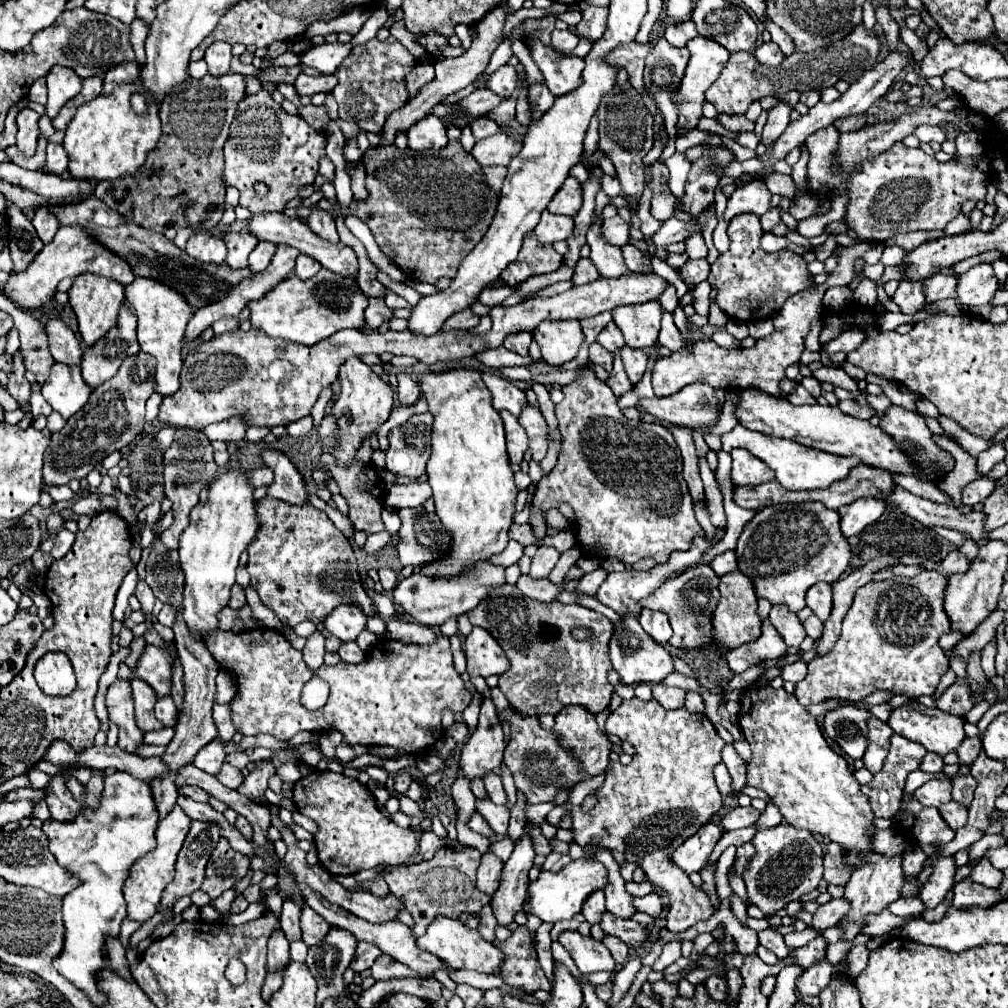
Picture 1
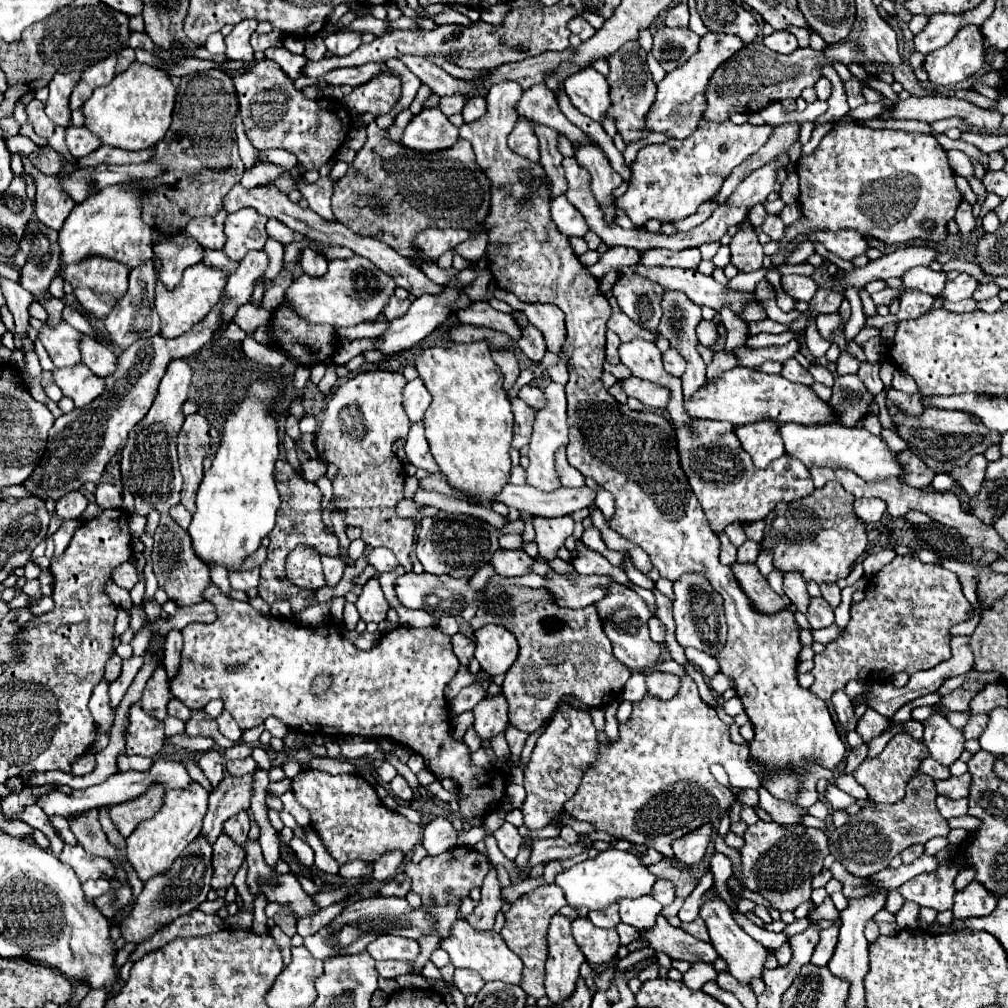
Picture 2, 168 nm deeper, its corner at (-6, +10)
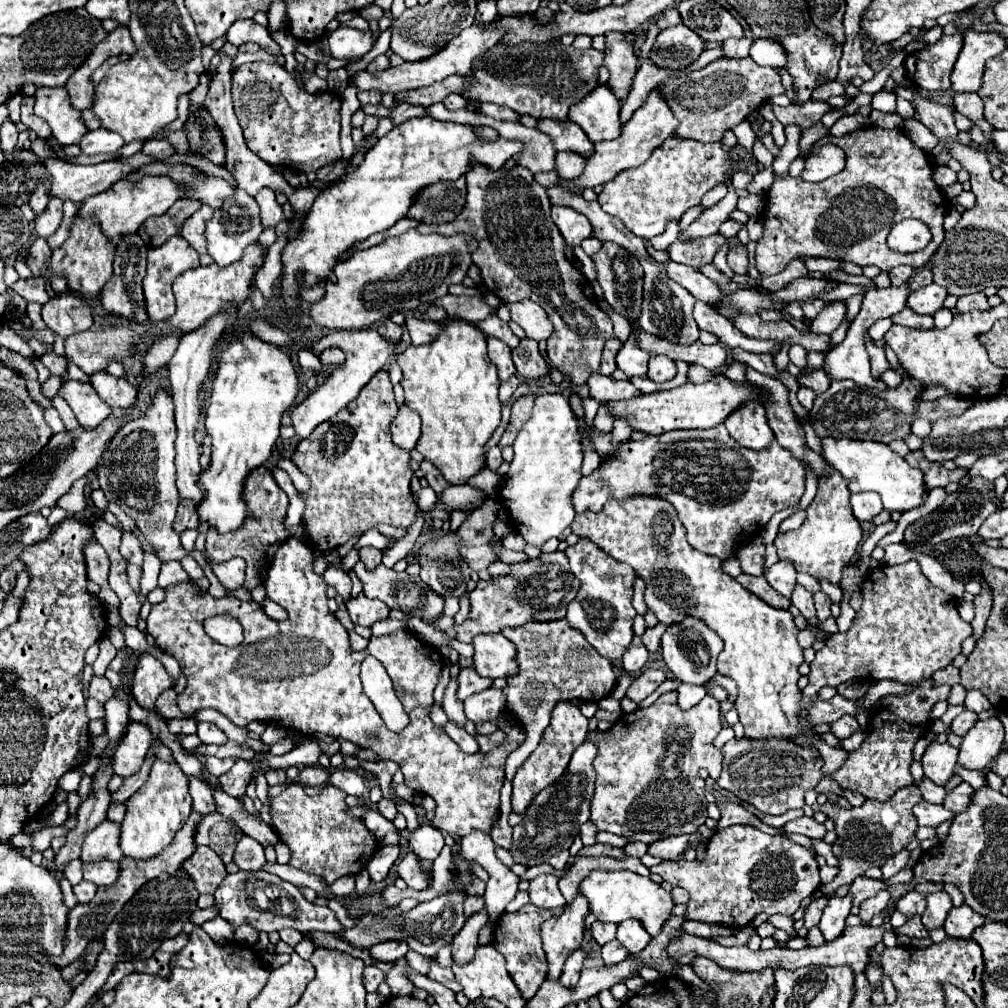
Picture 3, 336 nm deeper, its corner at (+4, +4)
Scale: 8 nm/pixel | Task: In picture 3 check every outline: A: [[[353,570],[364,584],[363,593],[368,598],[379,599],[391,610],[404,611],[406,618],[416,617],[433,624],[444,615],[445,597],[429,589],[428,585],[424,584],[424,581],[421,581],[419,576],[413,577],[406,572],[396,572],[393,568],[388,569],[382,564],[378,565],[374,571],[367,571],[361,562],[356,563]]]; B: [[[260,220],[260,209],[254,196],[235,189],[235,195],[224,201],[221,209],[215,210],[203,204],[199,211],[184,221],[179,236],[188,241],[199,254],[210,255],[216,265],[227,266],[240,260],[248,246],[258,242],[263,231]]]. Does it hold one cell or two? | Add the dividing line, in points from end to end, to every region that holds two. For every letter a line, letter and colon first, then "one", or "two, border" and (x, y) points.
A: one
B: two, border (215, 210), (205, 225), (204, 233), (207, 242), (207, 252)

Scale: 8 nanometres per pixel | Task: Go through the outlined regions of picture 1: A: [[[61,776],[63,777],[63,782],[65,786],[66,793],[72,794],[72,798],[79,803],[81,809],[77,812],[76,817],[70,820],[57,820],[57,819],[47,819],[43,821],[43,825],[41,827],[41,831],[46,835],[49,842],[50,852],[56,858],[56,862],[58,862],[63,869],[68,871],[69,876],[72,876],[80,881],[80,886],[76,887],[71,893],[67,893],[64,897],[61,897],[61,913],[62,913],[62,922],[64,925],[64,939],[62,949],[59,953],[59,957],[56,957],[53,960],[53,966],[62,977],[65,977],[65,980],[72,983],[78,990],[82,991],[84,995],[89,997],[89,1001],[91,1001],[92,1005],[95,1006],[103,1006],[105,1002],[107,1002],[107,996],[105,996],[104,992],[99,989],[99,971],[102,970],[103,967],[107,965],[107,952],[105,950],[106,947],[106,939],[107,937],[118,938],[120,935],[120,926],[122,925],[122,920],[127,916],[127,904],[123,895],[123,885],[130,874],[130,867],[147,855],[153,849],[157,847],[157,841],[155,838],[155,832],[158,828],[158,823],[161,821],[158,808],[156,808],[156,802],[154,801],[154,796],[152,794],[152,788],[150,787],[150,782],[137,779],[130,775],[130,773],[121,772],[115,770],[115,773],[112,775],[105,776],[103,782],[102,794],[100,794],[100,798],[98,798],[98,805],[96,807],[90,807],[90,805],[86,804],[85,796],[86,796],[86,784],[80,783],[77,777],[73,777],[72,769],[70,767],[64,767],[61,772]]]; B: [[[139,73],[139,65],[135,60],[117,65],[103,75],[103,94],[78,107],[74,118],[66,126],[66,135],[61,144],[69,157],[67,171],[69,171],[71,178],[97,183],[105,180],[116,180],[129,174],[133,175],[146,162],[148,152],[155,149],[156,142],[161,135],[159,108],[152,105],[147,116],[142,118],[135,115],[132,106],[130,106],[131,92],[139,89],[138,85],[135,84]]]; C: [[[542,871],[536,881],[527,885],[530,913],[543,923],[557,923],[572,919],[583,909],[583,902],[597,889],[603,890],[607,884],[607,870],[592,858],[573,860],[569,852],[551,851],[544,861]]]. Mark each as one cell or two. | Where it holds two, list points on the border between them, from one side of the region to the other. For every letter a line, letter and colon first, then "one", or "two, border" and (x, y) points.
A: one
B: two, border (134, 84), (119, 84), (109, 93), (103, 94)
C: two, border (572, 859), (555, 871), (542, 870)

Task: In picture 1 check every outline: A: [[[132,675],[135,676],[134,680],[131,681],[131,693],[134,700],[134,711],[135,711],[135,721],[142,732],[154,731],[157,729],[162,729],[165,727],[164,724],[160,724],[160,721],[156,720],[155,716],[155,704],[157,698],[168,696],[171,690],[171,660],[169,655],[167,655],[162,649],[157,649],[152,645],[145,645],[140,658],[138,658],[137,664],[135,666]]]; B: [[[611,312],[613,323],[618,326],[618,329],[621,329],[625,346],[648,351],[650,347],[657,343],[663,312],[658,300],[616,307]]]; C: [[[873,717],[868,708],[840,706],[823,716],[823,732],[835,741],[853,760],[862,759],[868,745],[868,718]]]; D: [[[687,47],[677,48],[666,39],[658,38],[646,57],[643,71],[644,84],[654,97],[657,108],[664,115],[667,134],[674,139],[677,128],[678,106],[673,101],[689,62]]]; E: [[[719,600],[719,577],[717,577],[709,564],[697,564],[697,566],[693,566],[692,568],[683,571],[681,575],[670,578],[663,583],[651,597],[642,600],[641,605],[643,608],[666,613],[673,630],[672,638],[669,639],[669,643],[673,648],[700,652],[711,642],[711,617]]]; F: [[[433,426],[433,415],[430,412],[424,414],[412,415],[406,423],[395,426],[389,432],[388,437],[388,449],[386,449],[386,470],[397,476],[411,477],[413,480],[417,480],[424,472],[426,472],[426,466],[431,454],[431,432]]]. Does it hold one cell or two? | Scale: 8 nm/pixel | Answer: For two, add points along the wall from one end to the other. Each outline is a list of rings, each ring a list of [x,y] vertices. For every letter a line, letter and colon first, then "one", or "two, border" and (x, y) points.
A: two, border (135, 678), (143, 680), (155, 692), (157, 697)
B: one
C: one
D: one
E: one
F: one

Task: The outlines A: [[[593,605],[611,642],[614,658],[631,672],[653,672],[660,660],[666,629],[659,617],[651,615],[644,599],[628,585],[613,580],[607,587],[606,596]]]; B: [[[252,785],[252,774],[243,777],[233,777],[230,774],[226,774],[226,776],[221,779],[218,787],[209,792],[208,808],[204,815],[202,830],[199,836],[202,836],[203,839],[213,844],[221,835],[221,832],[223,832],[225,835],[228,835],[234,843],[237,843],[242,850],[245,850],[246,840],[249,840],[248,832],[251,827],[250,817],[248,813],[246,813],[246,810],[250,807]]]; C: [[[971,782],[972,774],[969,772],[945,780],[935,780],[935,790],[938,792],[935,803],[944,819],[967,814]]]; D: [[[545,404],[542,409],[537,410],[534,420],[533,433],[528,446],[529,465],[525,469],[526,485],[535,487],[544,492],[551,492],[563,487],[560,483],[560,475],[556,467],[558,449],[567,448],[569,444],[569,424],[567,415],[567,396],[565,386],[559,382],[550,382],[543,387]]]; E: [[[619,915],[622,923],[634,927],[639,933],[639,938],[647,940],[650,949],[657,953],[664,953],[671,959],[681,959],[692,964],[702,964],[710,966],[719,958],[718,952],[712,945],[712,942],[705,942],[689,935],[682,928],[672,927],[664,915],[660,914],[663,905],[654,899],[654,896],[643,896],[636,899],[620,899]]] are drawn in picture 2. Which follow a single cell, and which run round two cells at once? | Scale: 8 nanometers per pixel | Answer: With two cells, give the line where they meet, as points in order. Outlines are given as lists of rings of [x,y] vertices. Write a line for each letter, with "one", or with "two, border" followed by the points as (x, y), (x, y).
A: two, border (652, 615), (647, 620), (648, 634), (661, 646)
B: two, border (245, 810), (233, 814), (221, 827), (222, 831)
C: two, border (938, 795), (951, 799), (966, 798)
D: one
E: two, border (659, 913), (654, 925), (639, 934)

